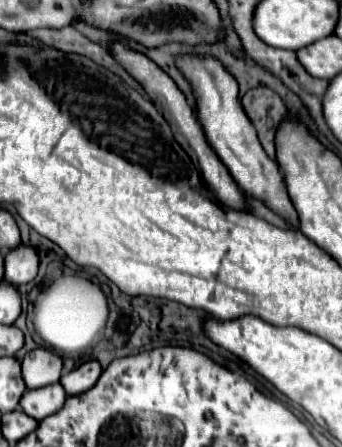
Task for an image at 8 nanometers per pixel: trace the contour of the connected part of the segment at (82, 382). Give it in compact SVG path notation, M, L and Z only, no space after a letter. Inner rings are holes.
M91 360L91 362L81 364L79 368L71 370L67 376L63 376L61 384L63 384L63 388L65 388L65 392L69 396L83 394L83 392L87 392L89 388L95 386L95 382L99 380L101 372L103 372L101 364L97 360Z

